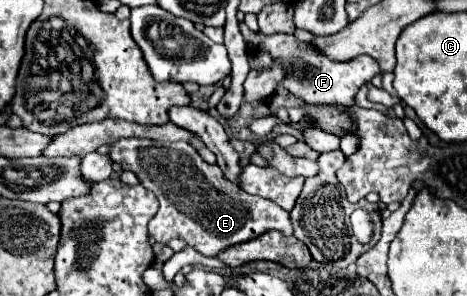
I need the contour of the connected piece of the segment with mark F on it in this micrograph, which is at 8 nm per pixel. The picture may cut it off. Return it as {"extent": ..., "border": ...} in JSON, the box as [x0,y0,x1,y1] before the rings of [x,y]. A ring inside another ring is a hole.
{"extent":[240,23,380,105],"border":[[[240,23],[242,37],[246,41],[246,47],[250,53],[268,51],[274,61],[290,61],[290,73],[286,73],[286,81],[282,85],[296,97],[302,97],[306,103],[340,103],[340,105],[354,105],[354,95],[358,89],[372,81],[376,73],[380,73],[378,63],[372,57],[354,57],[354,61],[330,61],[328,57],[322,57],[322,53],[314,53],[310,49],[310,43],[298,41],[294,35],[288,33],[276,33],[276,35],[264,35],[254,33],[246,27],[246,23]]]}

